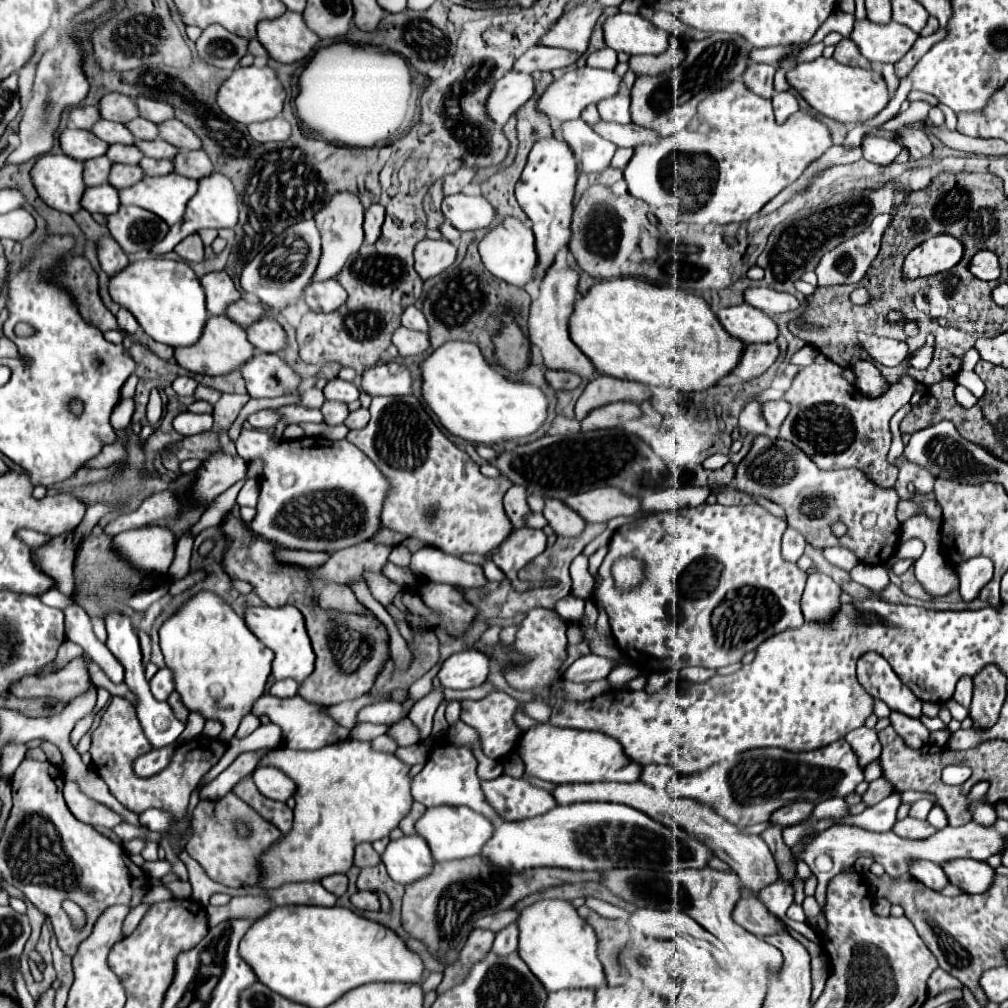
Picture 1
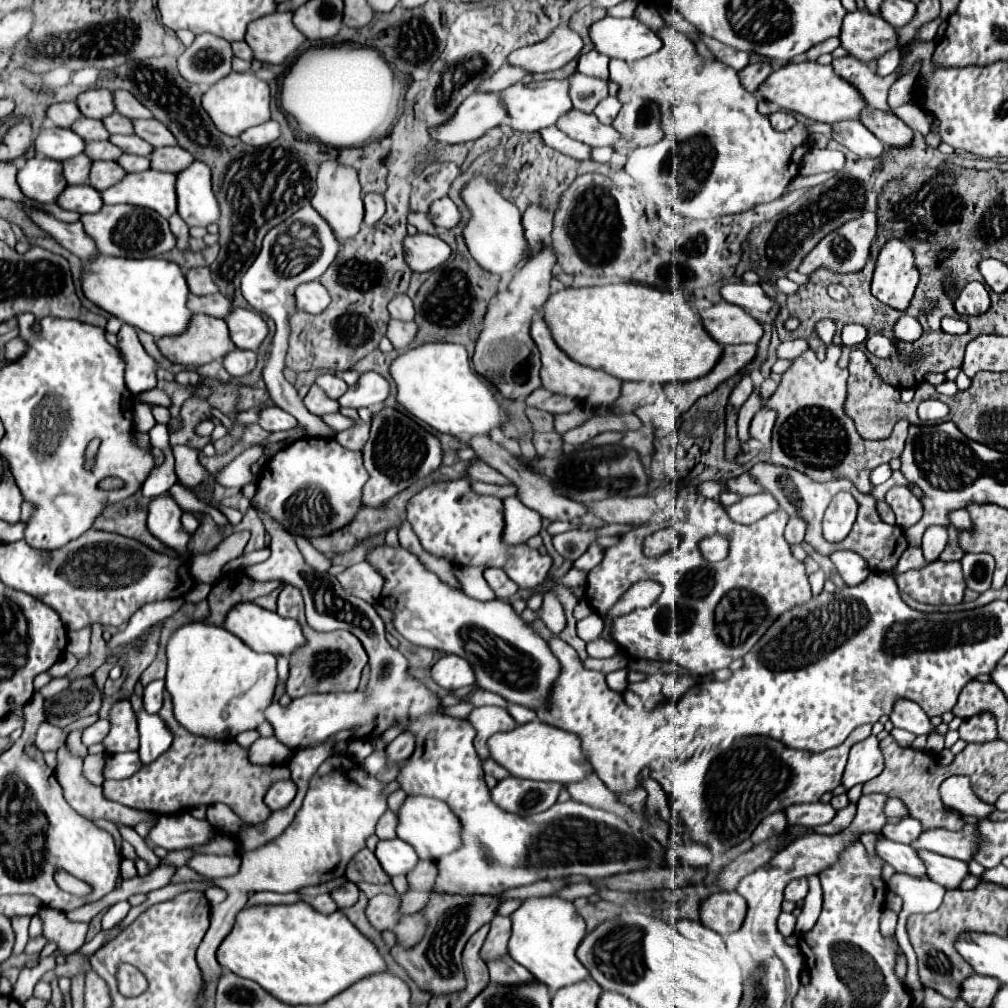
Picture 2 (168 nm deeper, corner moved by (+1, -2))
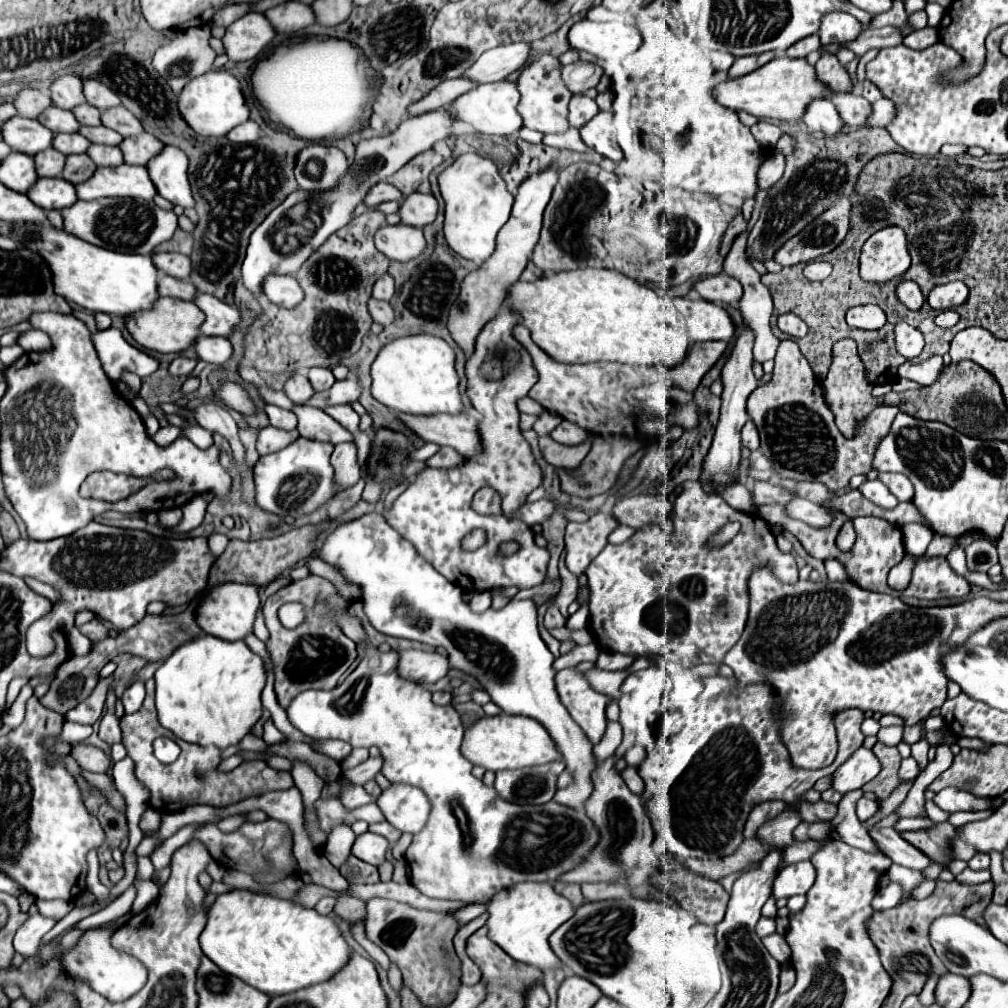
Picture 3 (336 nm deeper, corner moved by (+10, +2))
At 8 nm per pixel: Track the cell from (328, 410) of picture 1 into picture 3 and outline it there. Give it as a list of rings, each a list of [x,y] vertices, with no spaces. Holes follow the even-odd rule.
[[[295,373],[295,375],[285,383],[283,389],[285,389],[285,393],[289,395],[289,399],[291,399],[293,403],[299,403],[299,405],[307,403],[307,401],[315,395],[315,389],[311,387],[309,379],[307,379],[305,375],[299,375],[299,373]]]

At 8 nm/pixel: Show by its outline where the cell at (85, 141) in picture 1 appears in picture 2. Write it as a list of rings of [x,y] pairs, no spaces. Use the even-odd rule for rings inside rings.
[[[42,127],[34,139],[34,149],[36,155],[48,157],[54,161],[64,161],[74,155],[80,155],[84,151],[84,139],[80,139],[74,131],[70,129],[46,129]]]

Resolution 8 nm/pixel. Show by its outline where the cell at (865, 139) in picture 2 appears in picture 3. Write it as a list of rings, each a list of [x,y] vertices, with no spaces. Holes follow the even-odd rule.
[[[817,99],[815,103],[811,103],[811,107],[807,107],[803,115],[803,123],[811,131],[819,131],[831,139],[843,135],[843,127],[845,127],[835,105],[829,99]]]

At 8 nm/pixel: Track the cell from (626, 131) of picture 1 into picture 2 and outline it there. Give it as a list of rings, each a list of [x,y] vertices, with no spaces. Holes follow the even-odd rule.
[[[578,109],[568,111],[568,115],[560,117],[556,121],[556,127],[566,133],[568,137],[582,141],[590,147],[602,147],[602,145],[612,145],[620,133],[614,131],[610,125],[604,125],[596,119],[594,113],[584,113]]]

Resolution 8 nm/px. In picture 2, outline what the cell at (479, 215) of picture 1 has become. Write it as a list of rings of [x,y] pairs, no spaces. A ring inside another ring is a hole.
[[[444,197],[444,199],[438,199],[436,203],[432,203],[432,207],[428,211],[428,217],[436,227],[452,229],[460,221],[460,211],[448,197]]]

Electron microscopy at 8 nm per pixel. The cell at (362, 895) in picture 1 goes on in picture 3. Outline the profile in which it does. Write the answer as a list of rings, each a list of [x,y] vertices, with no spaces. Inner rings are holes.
[[[369,899],[365,931],[367,937],[379,945],[387,957],[401,969],[403,983],[419,995],[423,1005],[447,1007],[459,987],[459,959],[453,951],[453,935],[459,923],[451,915],[421,911],[411,905],[391,899]]]

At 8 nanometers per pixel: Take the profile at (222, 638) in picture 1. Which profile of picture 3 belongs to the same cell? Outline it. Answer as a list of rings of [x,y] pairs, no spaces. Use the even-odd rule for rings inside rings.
[[[213,635],[195,637],[177,647],[155,671],[157,713],[175,737],[201,747],[237,745],[261,717],[265,667],[245,641],[225,641]]]

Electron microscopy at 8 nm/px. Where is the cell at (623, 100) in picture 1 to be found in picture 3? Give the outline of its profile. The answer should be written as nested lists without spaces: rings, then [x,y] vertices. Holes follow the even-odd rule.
[[[573,95],[571,103],[569,103],[569,119],[571,125],[581,129],[587,121],[591,121],[595,115],[599,113],[599,105],[595,99],[587,97],[587,95]]]

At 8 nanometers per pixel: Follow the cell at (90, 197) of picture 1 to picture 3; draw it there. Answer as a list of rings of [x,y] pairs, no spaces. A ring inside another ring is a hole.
[[[59,177],[39,179],[39,183],[35,183],[35,187],[31,187],[27,197],[31,197],[33,203],[39,203],[39,207],[43,207],[45,211],[63,209],[63,207],[71,207],[71,203],[77,203],[75,185],[71,185]]]

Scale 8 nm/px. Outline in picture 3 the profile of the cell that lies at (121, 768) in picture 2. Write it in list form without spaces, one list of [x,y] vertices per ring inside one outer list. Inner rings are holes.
[[[73,745],[71,757],[77,761],[79,767],[93,771],[93,773],[107,773],[111,767],[109,757],[93,745]]]

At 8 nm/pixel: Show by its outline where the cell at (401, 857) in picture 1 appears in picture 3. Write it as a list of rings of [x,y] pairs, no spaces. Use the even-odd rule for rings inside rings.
[[[365,833],[365,835],[359,835],[355,839],[355,845],[351,849],[351,853],[375,867],[379,867],[381,863],[385,863],[385,853],[389,849],[389,841],[377,833]]]

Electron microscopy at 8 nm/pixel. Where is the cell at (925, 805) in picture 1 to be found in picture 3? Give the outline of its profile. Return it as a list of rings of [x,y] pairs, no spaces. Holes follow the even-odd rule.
[[[861,797],[861,799],[857,801],[857,817],[859,817],[861,821],[869,819],[869,817],[871,817],[875,811],[877,811],[877,801],[875,801],[875,799]]]

